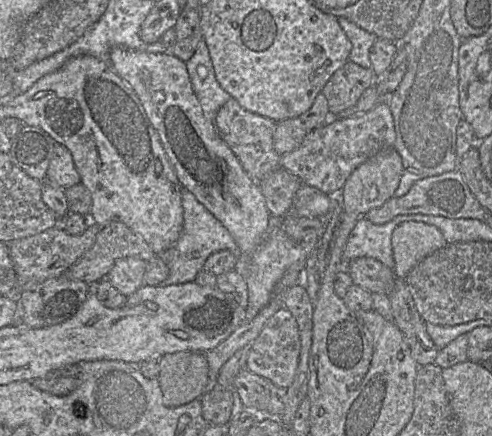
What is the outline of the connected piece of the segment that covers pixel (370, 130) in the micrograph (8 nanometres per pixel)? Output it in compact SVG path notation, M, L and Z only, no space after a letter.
M387 100L370 111L348 118L330 118L324 125L311 130L301 145L281 155L281 167L297 176L302 184L317 188L330 196L340 192L351 173L377 152L393 147L396 131Z

